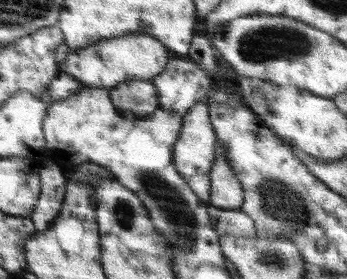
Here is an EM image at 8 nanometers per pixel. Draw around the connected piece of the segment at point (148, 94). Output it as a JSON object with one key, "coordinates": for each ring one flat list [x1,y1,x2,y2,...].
{"coordinates":[[126,80,110,89,116,110,133,119,144,118,159,108,159,91,148,80]]}

